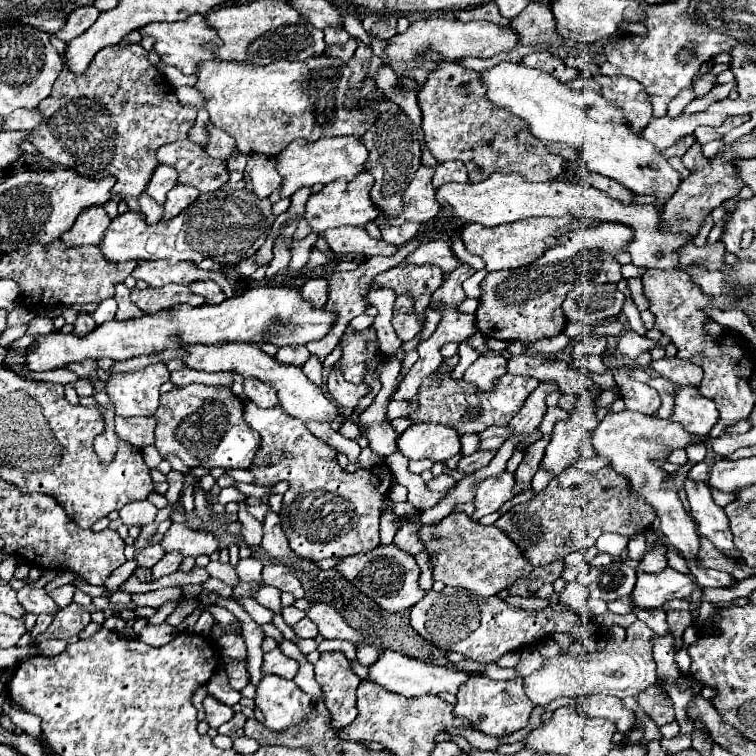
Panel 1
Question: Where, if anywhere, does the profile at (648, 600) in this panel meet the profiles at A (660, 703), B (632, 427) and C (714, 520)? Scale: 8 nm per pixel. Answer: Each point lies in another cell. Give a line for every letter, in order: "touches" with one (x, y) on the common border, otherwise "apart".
A: apart
B: touches (694, 578)
C: apart

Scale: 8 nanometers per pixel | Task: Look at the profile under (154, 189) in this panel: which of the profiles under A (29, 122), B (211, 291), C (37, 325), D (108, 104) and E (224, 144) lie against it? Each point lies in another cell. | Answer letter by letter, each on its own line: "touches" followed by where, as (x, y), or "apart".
A: apart
B: apart
C: apart
D: touches (151, 177)
E: apart

